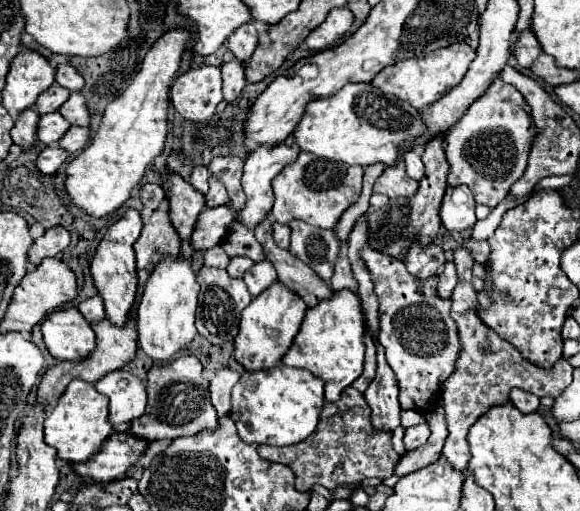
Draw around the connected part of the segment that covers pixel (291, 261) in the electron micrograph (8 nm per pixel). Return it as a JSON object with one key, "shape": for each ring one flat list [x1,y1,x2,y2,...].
{"shape":[[263,220,263,224,259,224,259,228,255,228,255,236,263,246,265,258,275,264,277,270,277,278,289,286,291,290,295,290,305,304,311,308,315,304,319,304,325,298,333,296,333,290,329,288,327,282,323,282,307,264,303,264,299,258,291,256,289,250,281,250,271,236,271,224,269,220]]}

